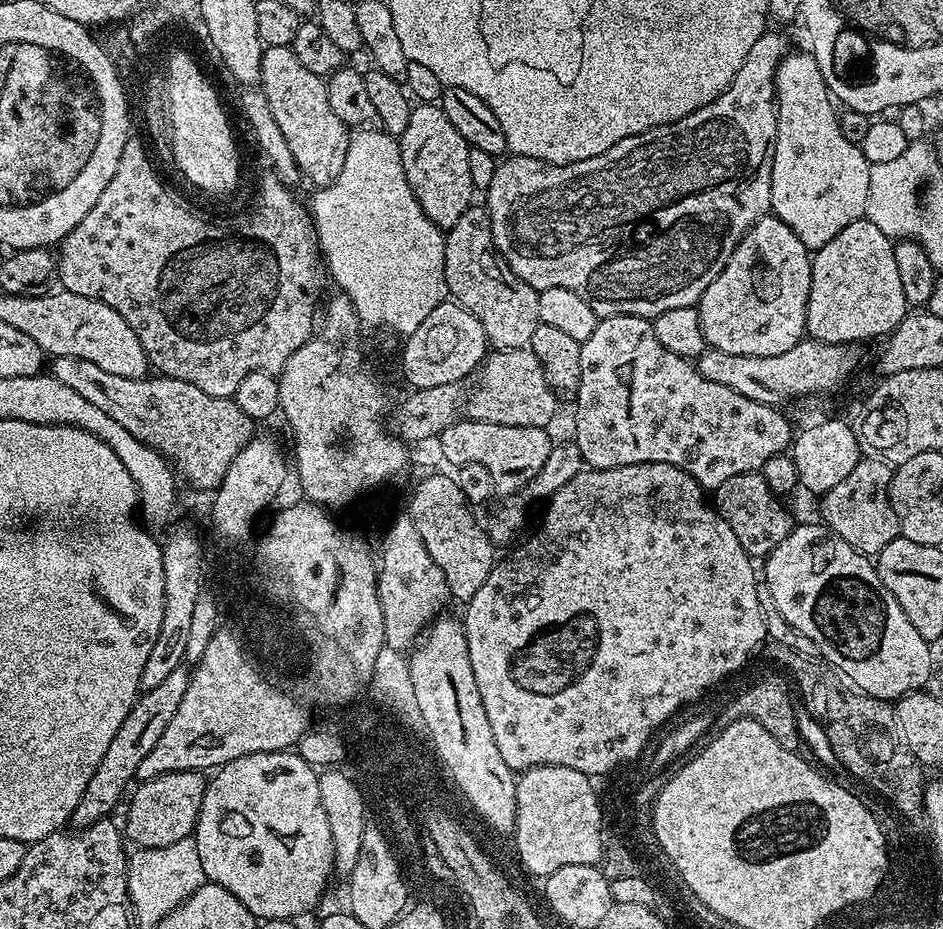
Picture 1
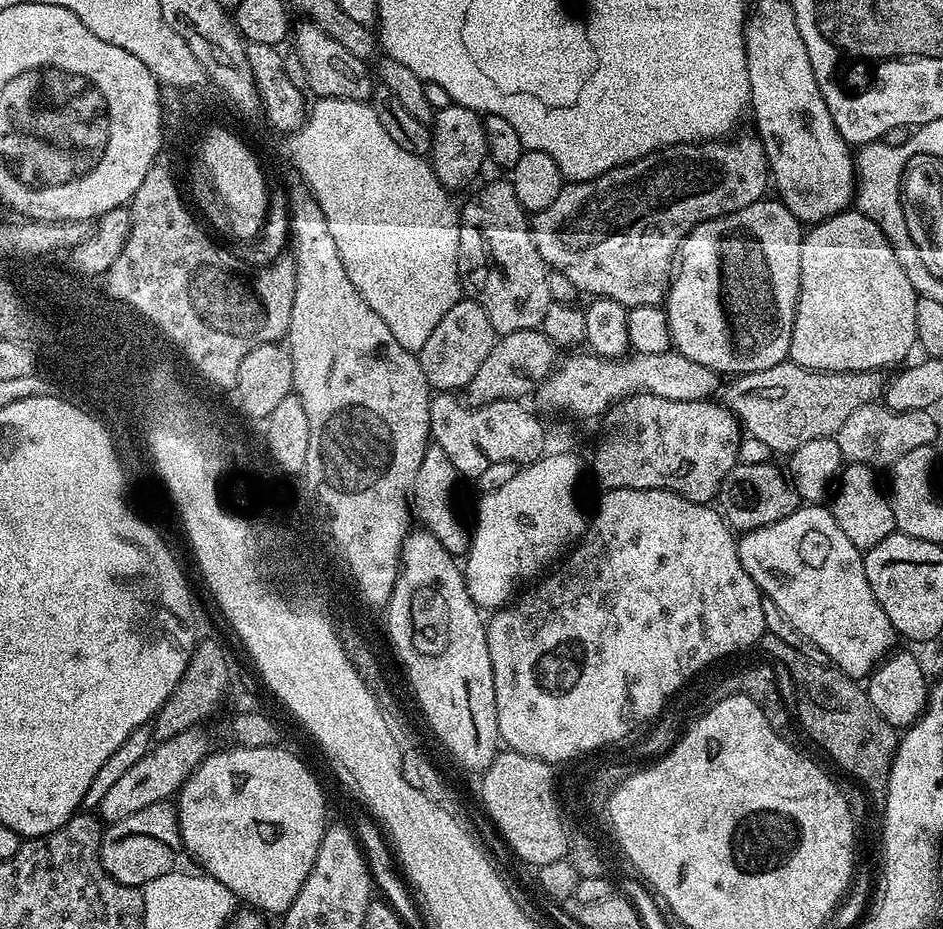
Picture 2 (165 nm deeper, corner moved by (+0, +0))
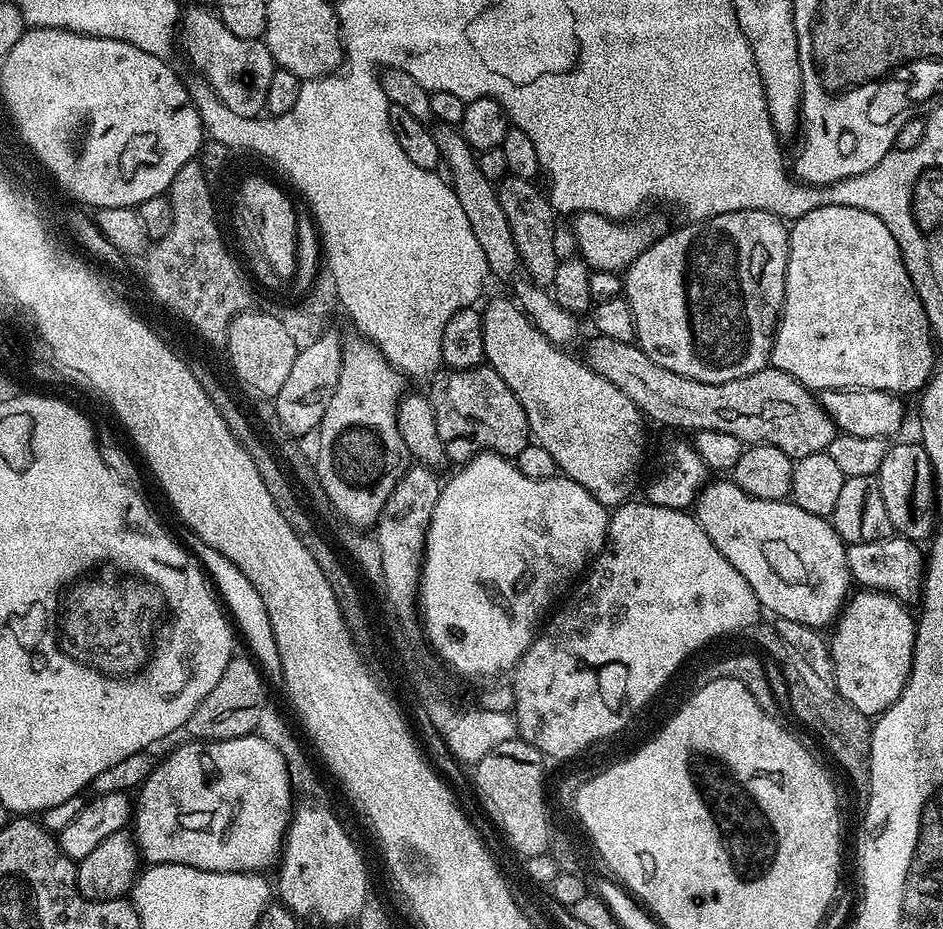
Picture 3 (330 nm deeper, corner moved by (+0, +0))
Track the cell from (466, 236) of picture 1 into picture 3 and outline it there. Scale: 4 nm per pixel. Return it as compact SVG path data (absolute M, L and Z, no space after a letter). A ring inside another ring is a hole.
M507 175L499 181L498 191L502 210L506 213L506 222L510 222L510 234L518 246L518 254L524 263L524 270L535 283L541 286L551 285L554 270L558 270L560 260L554 256L553 237L557 217L547 195L539 183Z

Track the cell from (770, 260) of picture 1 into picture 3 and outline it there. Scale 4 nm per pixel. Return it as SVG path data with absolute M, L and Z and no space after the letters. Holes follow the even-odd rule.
M738 210L730 214L718 214L709 220L685 223L685 228L676 228L673 232L661 235L652 241L652 245L638 258L622 276L622 295L628 301L634 314L636 327L635 343L646 354L646 358L654 358L658 366L666 366L666 370L674 370L674 374L682 374L686 378L694 378L698 382L730 382L734 378L746 378L758 370L769 367L772 359L772 339L776 337L776 323L780 320L780 312L784 308L784 291L786 290L786 262L788 261L789 229L785 221L772 212L762 210Z

